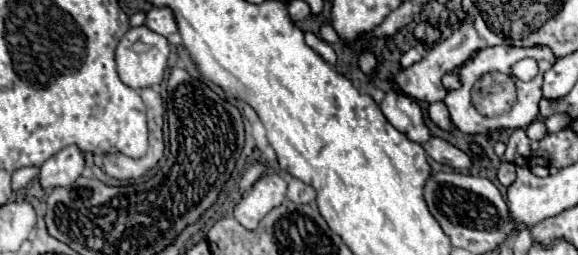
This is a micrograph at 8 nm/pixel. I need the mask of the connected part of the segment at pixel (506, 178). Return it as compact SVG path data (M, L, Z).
M502 162L500 170L498 170L498 180L500 180L502 186L508 188L516 180L516 166L510 164L510 162Z

